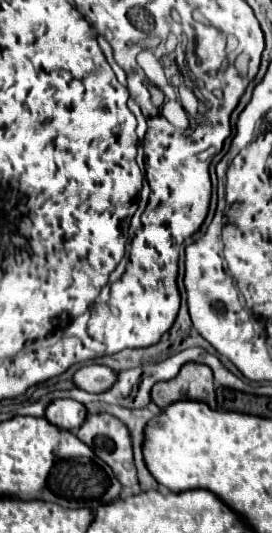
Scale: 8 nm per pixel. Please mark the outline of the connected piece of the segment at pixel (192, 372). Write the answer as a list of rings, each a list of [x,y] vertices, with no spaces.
[[[186,363],[174,379],[160,381],[152,389],[152,401],[160,409],[180,399],[202,401],[210,409],[216,409],[216,395],[210,367],[200,363]]]

